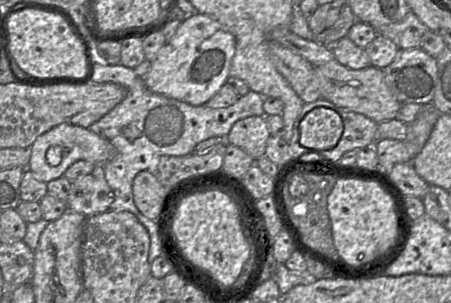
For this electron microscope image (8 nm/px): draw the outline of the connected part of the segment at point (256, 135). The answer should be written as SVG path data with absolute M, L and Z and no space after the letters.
M250 116L233 124L225 142L243 149L257 160L264 156L266 143L270 136L265 116Z

